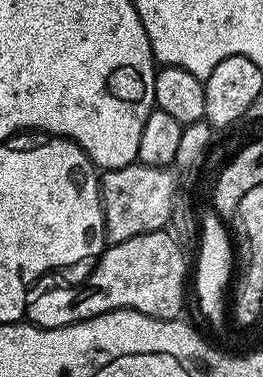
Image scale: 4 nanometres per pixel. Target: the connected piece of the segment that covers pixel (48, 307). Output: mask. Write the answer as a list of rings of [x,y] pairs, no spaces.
[[[167,230],[155,231],[111,244],[95,260],[96,268],[81,287],[48,287],[37,295],[35,292],[28,301],[27,322],[34,327],[58,329],[107,311],[137,311],[155,319],[177,318],[184,307],[184,282],[190,279],[190,263],[184,260],[181,244],[168,234]]]

